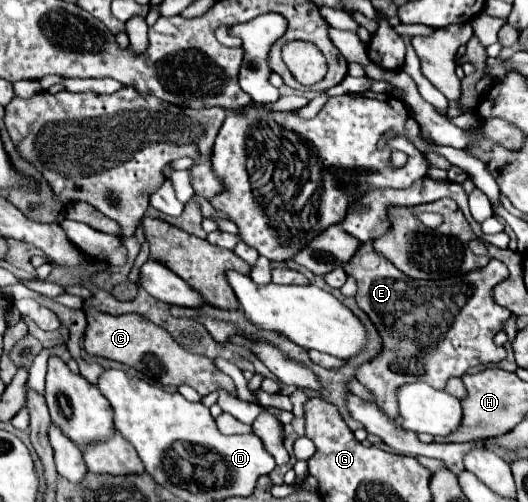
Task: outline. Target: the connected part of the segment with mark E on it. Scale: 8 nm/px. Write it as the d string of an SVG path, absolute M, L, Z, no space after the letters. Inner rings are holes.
M365 242L365 244L363 244L363 246L361 246L361 248L359 248L359 250L357 250L357 254L355 254L355 258L351 258L351 260L353 260L353 262L349 262L349 264L345 264L345 268L343 268L343 270L345 270L345 272L347 272L347 274L351 274L351 276L353 276L353 278L355 278L355 280L357 280L357 294L355 294L355 300L357 300L357 304L359 304L359 308L361 308L361 310L365 310L365 312L367 312L367 314L369 314L369 318L371 318L371 320L373 320L373 322L375 322L375 326L377 326L377 330L379 330L379 334L381 334L381 338L383 338L383 352L381 352L381 356L379 356L379 358L375 358L375 360L373 360L373 362L367 362L367 364L363 364L363 366L359 366L359 368L357 368L357 380L359 380L359 382L363 382L363 386L367 386L367 388L369 388L369 390L371 390L371 392L373 392L373 394L375 394L375 404L377 404L377 406L379 406L379 408L381 408L381 410L383 410L383 412L385 412L385 414L387 414L387 416L391 416L391 418L397 418L397 414L399 414L399 412L397 412L397 408L395 408L395 390L399 390L399 386L405 386L405 384L407 384L407 382L427 382L427 352L445 352L445 356L443 356L443 358L447 358L447 360L443 360L443 366L447 366L447 368L449 368L449 372L451 372L451 374L455 374L455 376L463 376L463 374L465 374L465 372L467 372L467 368L471 368L471 366L479 366L479 364L489 364L489 362L501 362L501 360L503 360L503 358L505 358L505 348L501 348L501 346L495 346L495 344L493 344L493 336L495 336L495 334L497 334L497 332L499 332L499 330L501 330L501 322L503 322L503 320L507 320L507 318L509 318L509 316L511 316L511 312L509 312L509 310L507 310L507 308L503 308L503 306L499 306L499 304L495 304L495 302L493 302L493 296L491 296L491 288L493 288L493 286L495 286L495 284L499 284L499 282L501 282L501 280L505 280L505 278L507 278L507 274L509 274L509 270L507 270L507 266L503 266L503 262L499 262L499 260L489 260L489 264L487 264L487 266L485 266L485 268L481 268L481 270L473 270L473 272L471 272L471 274L463 274L463 276L455 276L455 278L443 278L443 280L413 280L413 278L409 278L409 276L407 276L407 274L403 274L403 272L401 272L401 270L397 270L397 268L395 268L395 266L393 266L393 264L391 264L391 262L389 262L389 260L387 260L387 258L385 258L385 256L381 256L381 254L377 254L377 252L375 252L375 250L373 250L373 246L371 246L371 242ZM441 324L449 324L449 328L451 328L451 332L449 332L449 334L445 334L445 336L443 336L443 332L439 332L439 330L441 330L441 328L435 328L435 326L441 326Z

